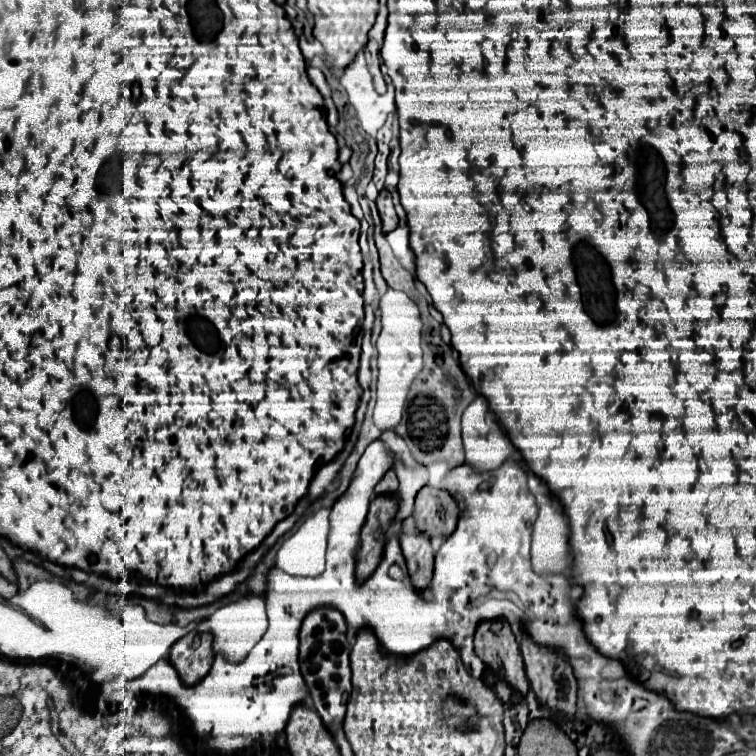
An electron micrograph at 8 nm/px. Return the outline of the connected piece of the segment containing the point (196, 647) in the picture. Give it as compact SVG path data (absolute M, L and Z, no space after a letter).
M202 632L200 634L200 644L184 644L188 642L188 638L180 638L168 658L174 664L174 668L178 670L180 678L184 684L196 684L198 680L202 680L206 676L206 672L210 670L212 662L214 662L214 648L212 648L212 634L210 632Z

